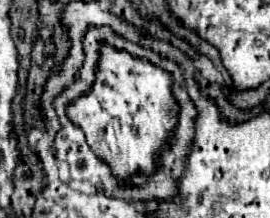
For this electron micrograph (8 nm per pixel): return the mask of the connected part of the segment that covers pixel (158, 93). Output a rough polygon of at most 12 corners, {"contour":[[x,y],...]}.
{"contour":[[127,52],[67,108],[113,174],[153,172],[177,104]]}

